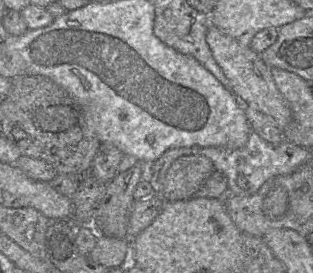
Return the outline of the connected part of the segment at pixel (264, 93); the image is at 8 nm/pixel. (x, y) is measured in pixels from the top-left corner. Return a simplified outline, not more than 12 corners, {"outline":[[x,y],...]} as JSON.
{"outline":[[209,23],[206,42],[243,105],[291,120],[261,55]]}

